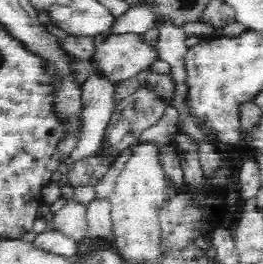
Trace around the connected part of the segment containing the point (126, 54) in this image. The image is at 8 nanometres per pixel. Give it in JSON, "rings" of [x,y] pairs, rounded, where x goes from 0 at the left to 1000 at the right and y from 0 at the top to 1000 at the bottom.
{"rings":[[[525,129],[418,133],[365,159],[357,205],[338,227],[354,223],[388,288],[445,318],[582,246],[601,223],[601,186],[551,163]]]}

